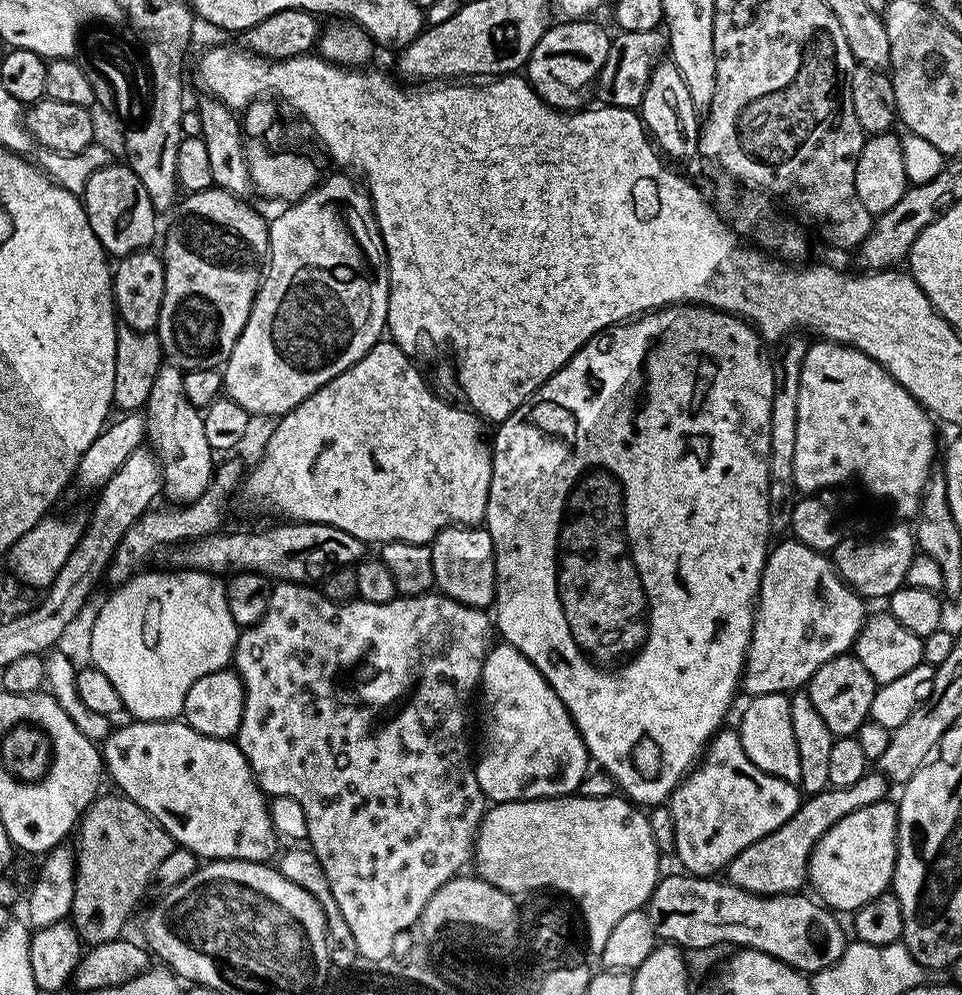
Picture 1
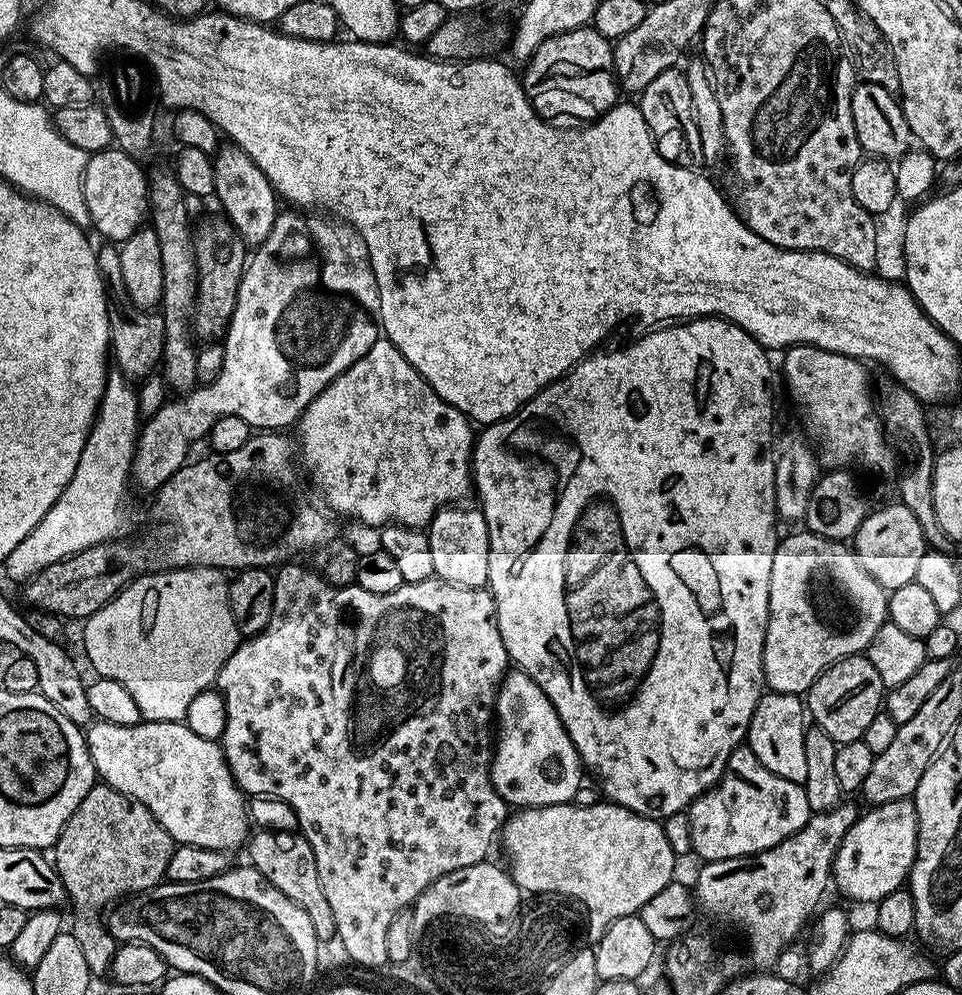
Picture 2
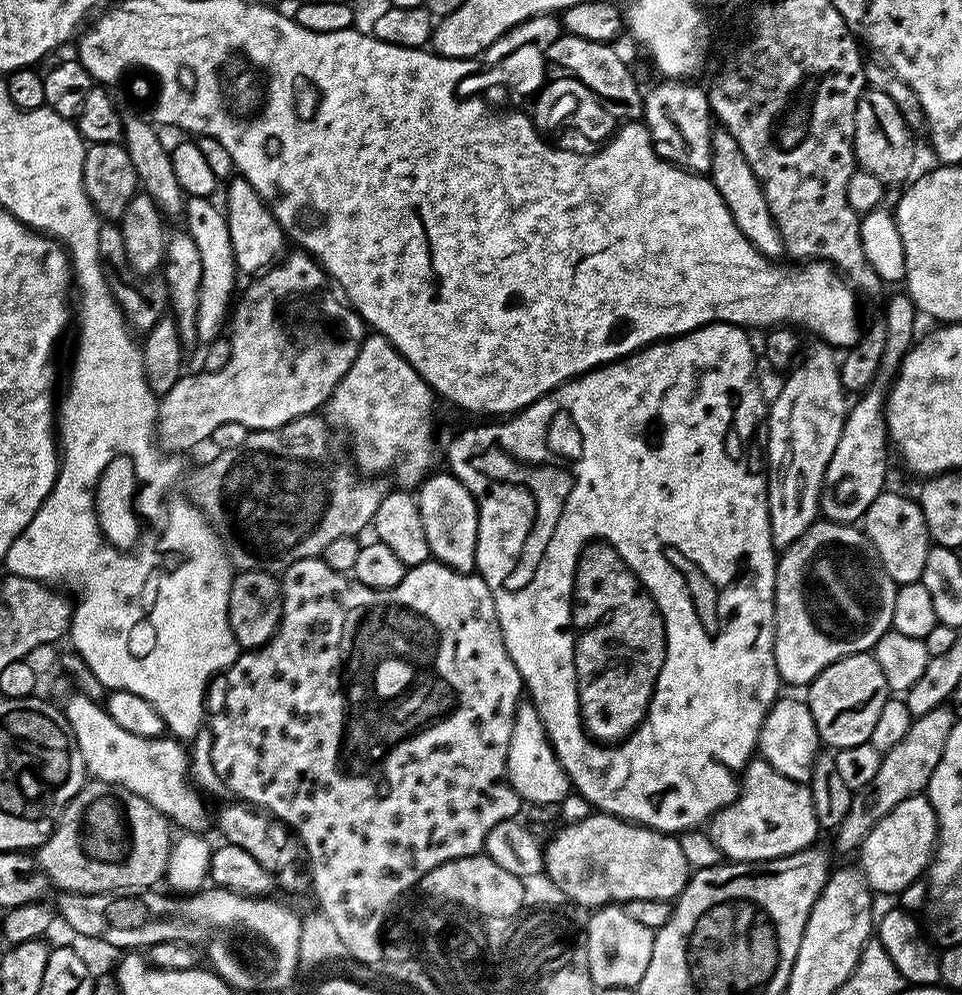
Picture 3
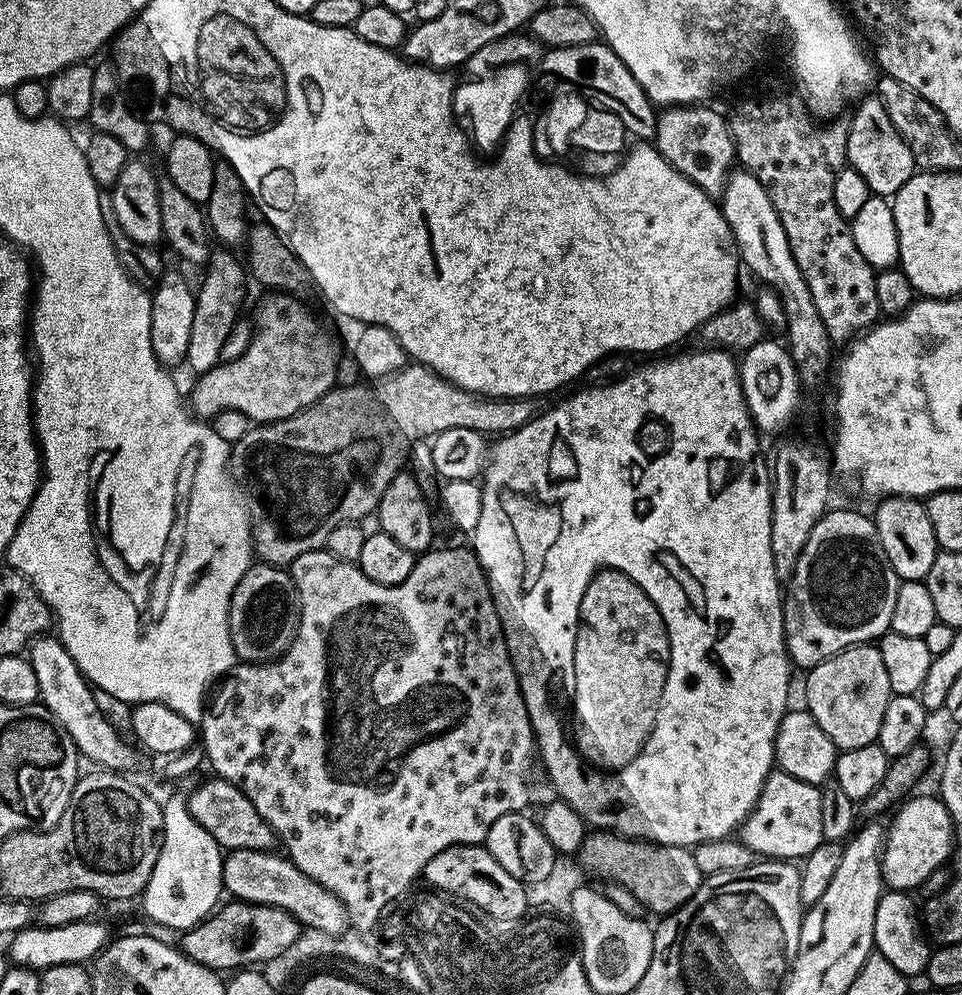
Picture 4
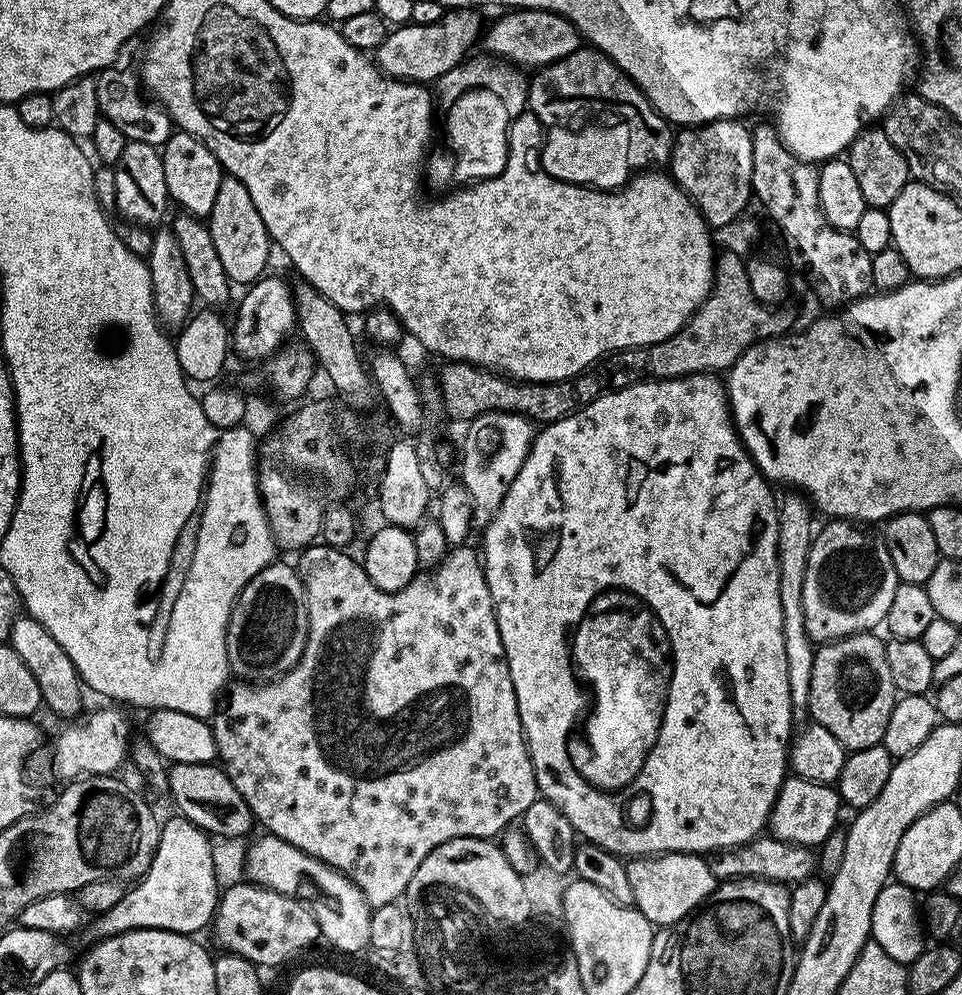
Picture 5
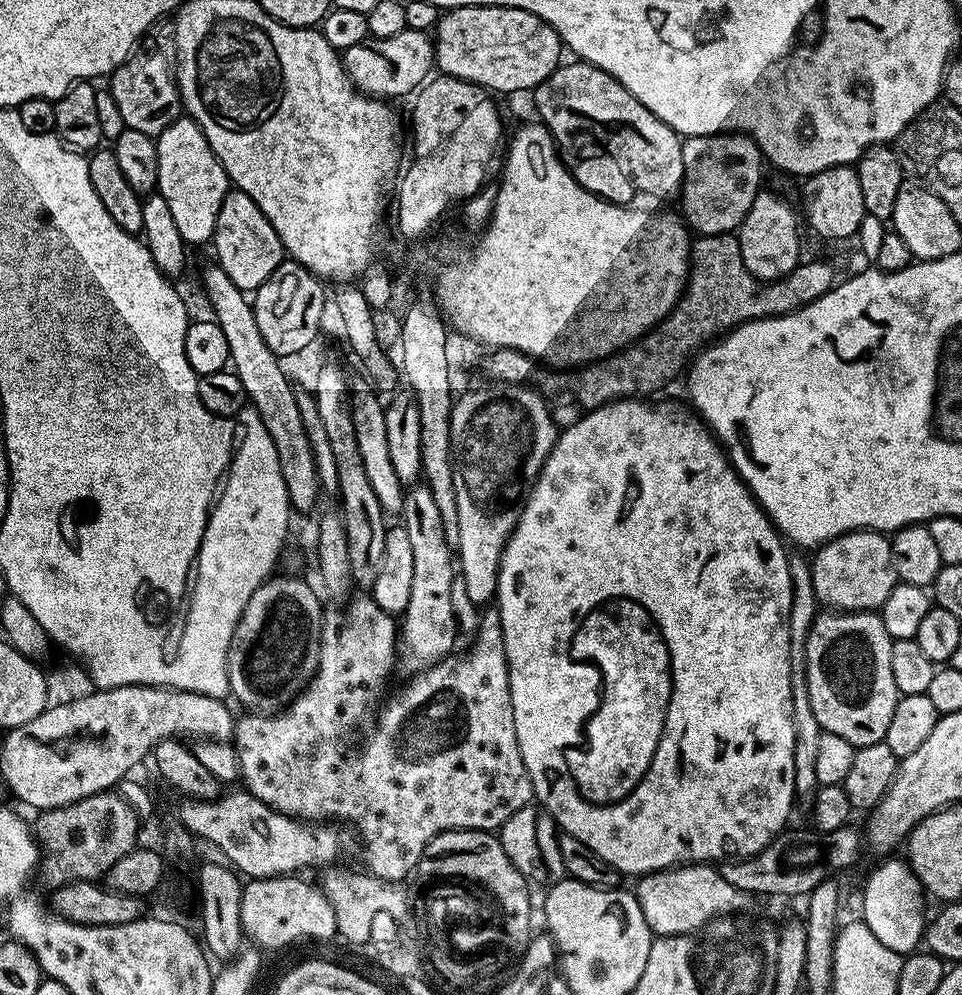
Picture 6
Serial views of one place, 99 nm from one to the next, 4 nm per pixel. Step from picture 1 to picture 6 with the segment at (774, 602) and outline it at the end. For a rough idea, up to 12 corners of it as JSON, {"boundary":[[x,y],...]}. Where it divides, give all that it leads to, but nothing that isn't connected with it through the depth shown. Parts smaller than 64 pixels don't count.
{"boundary":[[843,532],[811,557],[817,601],[879,610],[898,583],[883,532]]}

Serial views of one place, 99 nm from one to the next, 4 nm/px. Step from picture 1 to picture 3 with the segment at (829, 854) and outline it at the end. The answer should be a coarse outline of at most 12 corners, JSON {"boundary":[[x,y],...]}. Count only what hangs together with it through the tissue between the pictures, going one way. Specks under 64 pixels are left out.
{"boundary":[[927,795],[898,802],[858,849],[873,890],[921,879],[936,850]]}

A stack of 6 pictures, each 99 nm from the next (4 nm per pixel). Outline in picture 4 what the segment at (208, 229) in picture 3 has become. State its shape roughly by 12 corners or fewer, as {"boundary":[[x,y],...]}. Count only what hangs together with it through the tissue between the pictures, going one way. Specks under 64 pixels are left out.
{"boundary":[[213,251],[196,292],[185,360],[196,374],[221,361],[248,278]]}

